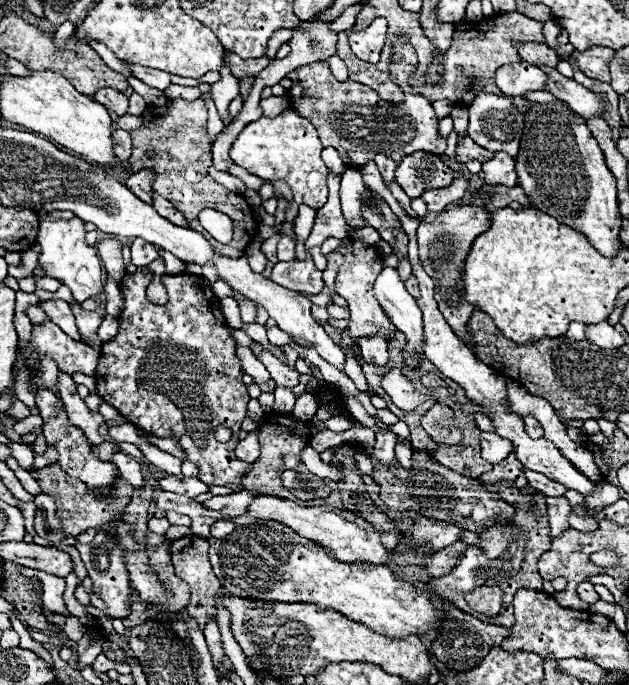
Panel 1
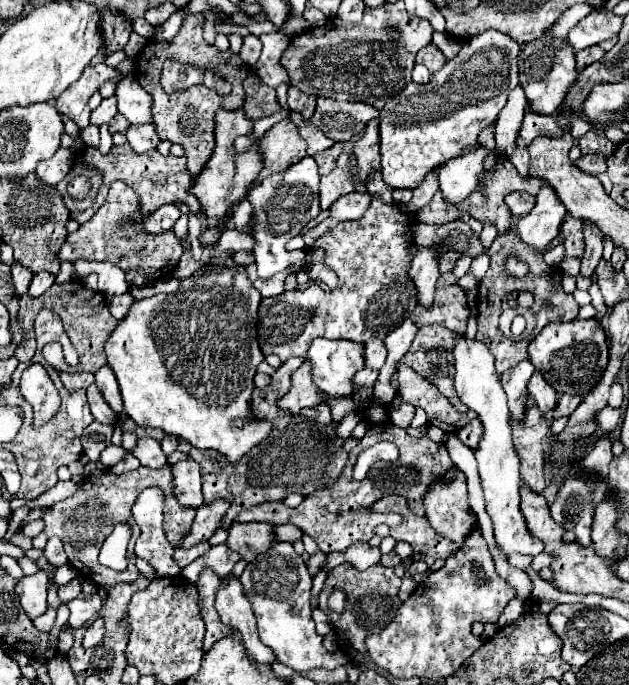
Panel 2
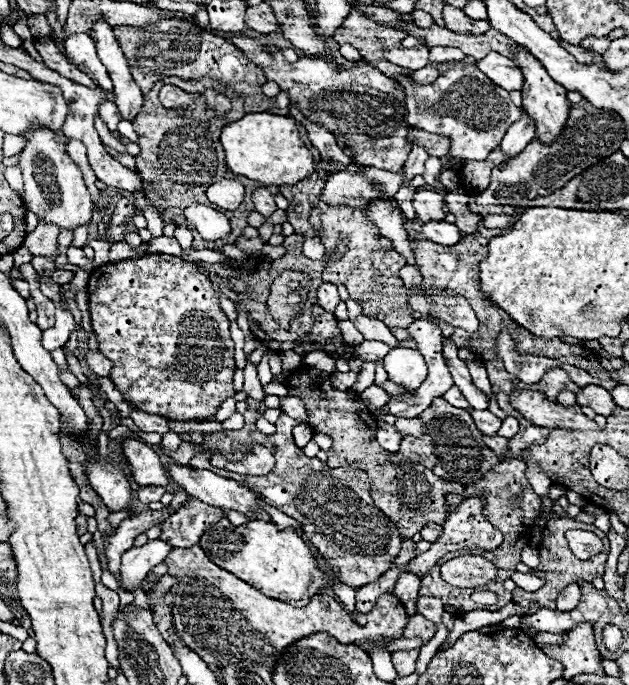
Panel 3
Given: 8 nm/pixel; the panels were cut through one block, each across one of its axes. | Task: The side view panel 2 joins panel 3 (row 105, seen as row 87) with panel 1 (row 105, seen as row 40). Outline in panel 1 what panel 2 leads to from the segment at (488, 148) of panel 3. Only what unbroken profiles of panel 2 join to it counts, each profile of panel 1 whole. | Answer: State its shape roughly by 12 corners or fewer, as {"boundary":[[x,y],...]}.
{"boundary":[[480,92],[468,130],[490,152],[516,156],[524,118],[508,96]]}

